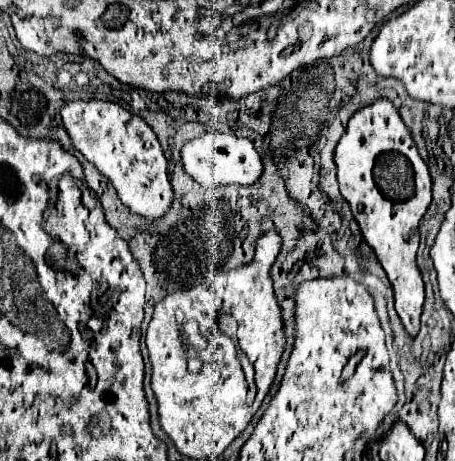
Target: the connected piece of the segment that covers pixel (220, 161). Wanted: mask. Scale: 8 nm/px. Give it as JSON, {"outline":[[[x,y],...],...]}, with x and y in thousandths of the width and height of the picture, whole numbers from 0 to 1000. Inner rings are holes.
{"outline":[[[457,284],[444,297],[413,306],[400,323],[400,354],[409,375],[453,406],[479,401],[558,401],[580,371],[576,345],[558,319],[558,306],[545,297],[519,297],[505,289]]]}

